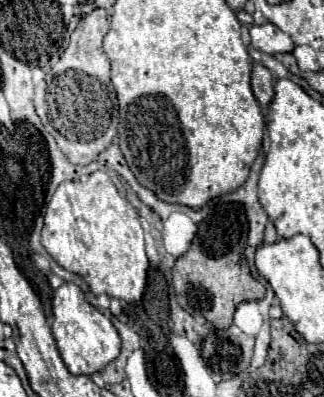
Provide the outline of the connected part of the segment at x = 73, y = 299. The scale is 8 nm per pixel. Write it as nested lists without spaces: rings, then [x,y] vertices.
[[[63,282],[53,294],[51,330],[53,330],[59,354],[71,374],[91,376],[93,372],[99,372],[103,366],[107,366],[111,360],[119,356],[121,340],[115,326],[107,316],[103,316],[97,308],[93,308],[85,300],[83,290],[73,282]]]

